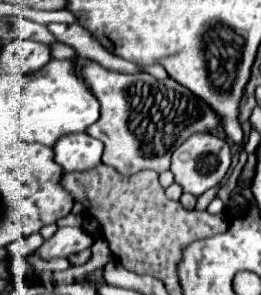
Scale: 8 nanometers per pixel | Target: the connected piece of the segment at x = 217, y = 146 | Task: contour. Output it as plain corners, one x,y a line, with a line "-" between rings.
210,132
192,134
182,146
178,146
178,150
174,150
170,166
176,182
184,188
184,192
190,192
194,196
200,196
208,188
220,184
228,168
230,168
230,144
224,138
218,138

